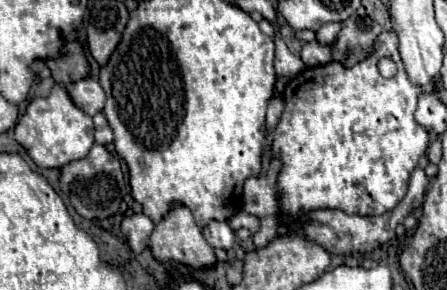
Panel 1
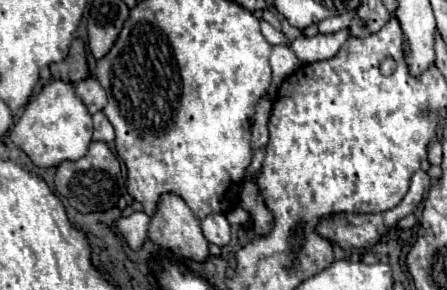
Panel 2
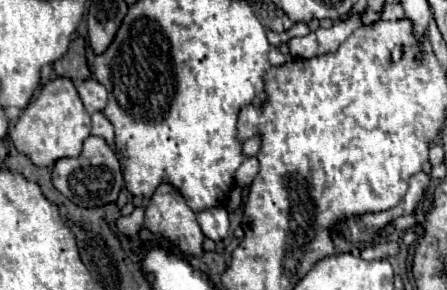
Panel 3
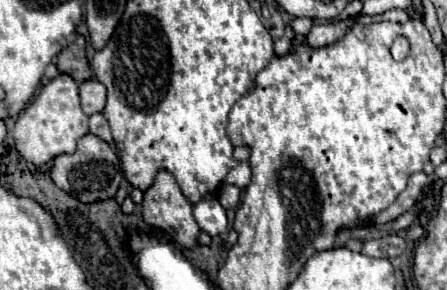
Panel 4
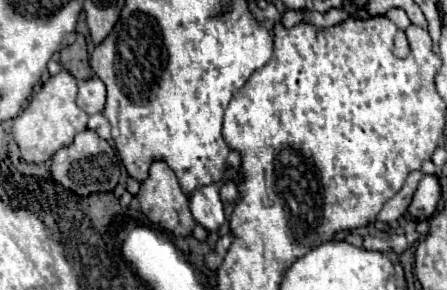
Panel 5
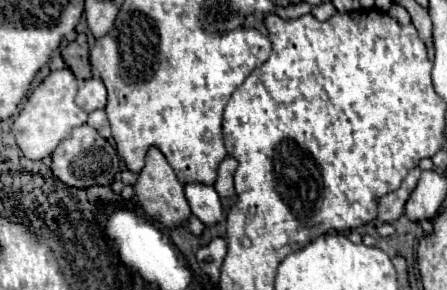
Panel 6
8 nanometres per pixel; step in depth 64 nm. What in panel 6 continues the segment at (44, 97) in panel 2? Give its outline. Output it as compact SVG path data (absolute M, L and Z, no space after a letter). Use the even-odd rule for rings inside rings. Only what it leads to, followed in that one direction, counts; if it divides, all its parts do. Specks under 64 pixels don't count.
M62 68L62 70L54 70L50 72L28 96L22 112L18 114L18 118L12 124L12 132L16 138L18 148L22 150L22 154L30 160L42 160L44 156L52 154L54 148L66 140L72 132L74 126L80 126L86 122L88 114L76 106L74 98L76 98L76 90L78 90L78 80L72 74L70 68Z

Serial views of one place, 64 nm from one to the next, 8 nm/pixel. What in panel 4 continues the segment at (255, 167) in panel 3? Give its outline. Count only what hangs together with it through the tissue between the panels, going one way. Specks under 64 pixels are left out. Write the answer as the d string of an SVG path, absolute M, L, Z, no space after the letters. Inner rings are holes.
M242 162L230 170L223 183L236 185L240 189L244 189L250 183L251 177L252 169L249 162Z

